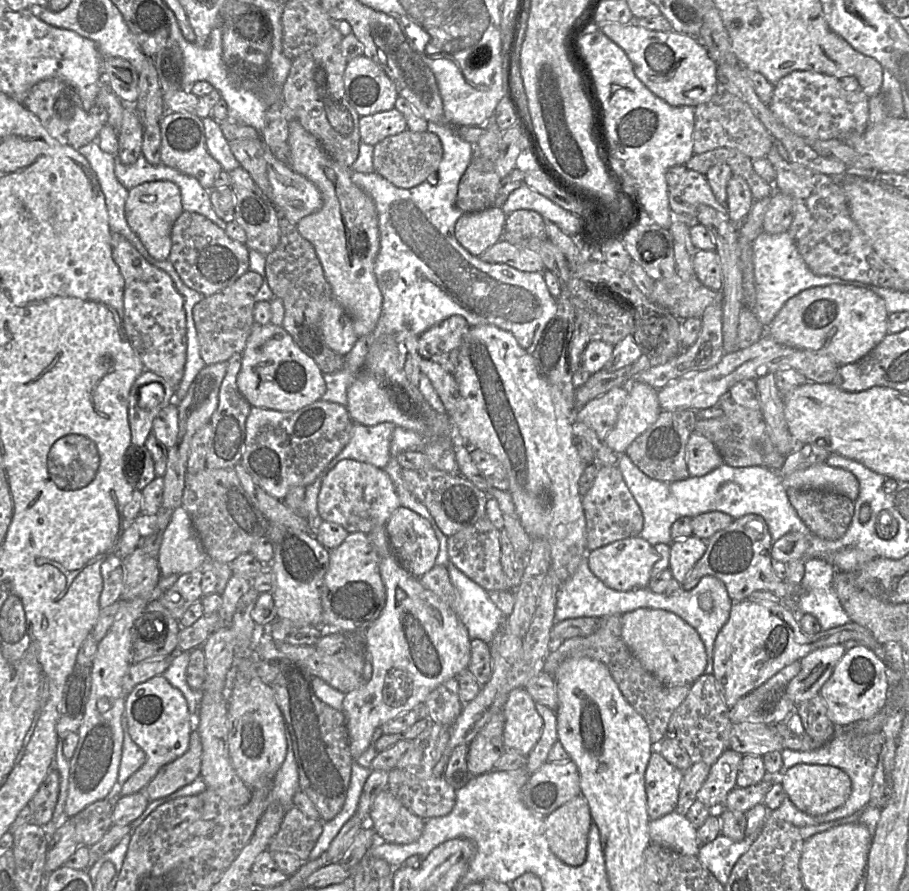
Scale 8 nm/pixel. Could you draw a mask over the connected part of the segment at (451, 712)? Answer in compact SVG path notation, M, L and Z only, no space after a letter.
M450 678L440 684L428 695L424 704L431 722L450 727L463 709L457 678Z

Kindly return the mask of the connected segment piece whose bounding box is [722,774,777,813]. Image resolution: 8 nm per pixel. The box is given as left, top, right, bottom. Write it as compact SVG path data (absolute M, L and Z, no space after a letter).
M767 774L758 784L744 788L736 786L728 793L722 807L746 813L755 805L763 803L767 791L776 779L777 777Z

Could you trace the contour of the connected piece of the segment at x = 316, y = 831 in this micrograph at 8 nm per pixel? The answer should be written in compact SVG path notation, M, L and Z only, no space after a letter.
M292 805L286 809L280 829L267 850L290 853L306 862L321 835L322 826L322 820L310 818Z

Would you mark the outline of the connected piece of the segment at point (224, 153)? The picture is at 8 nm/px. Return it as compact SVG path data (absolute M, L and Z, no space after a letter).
M213 117L204 118L202 121L205 129L207 149L211 156L217 160L221 164L222 169L227 172L231 172L239 167L240 163L231 151L230 144L221 130L220 122Z

